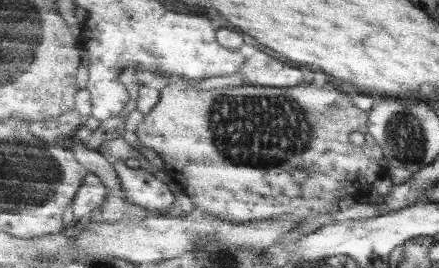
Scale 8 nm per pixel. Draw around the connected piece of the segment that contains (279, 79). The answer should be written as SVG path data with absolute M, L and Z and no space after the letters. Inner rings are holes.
M244 45L240 52L246 57L240 73L243 73L243 83L247 85L263 85L263 87L295 87L303 81L303 71L285 65L271 55Z

